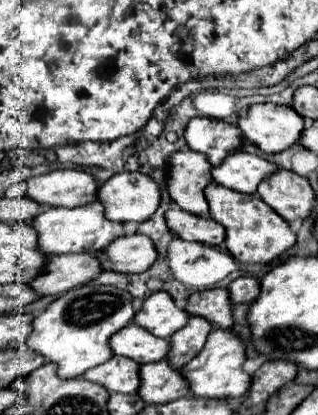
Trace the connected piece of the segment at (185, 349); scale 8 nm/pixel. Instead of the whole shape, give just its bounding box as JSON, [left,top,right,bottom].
[167,316,211,368]

